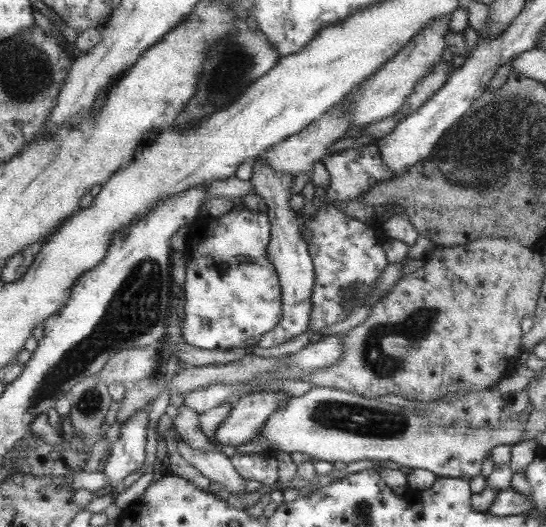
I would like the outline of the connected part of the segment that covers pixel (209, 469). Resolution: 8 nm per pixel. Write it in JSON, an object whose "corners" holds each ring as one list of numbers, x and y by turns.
{"corners":[[179,431,175,432,178,451,189,464,198,469,211,482,219,482,221,487,225,487,231,494,241,495,241,493,246,493,246,479,237,471,228,455,219,451,209,453,197,451,183,440]]}

